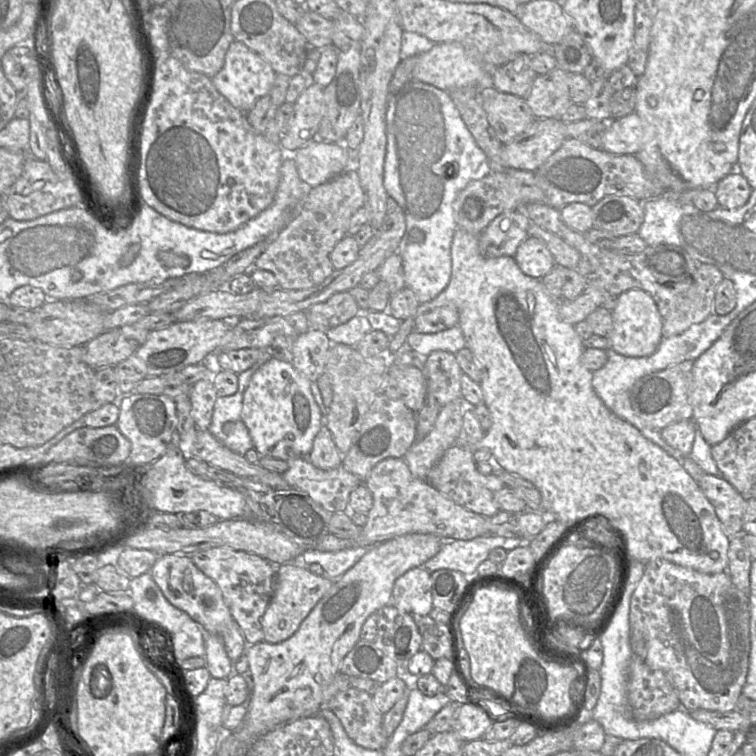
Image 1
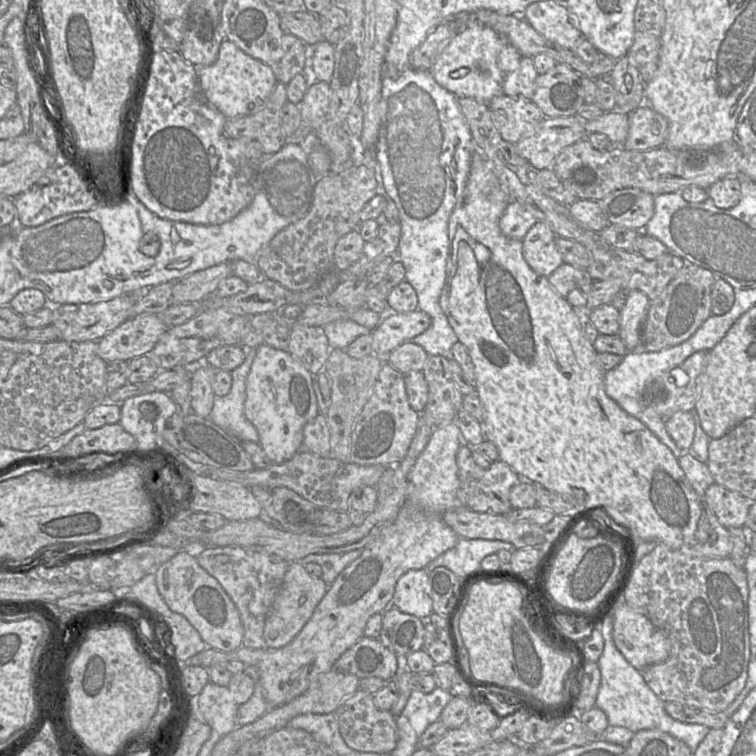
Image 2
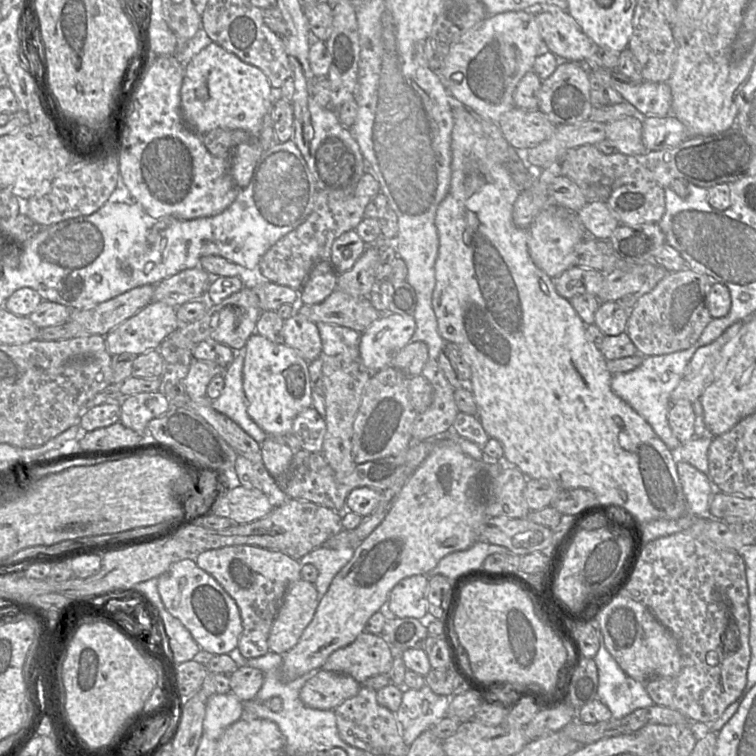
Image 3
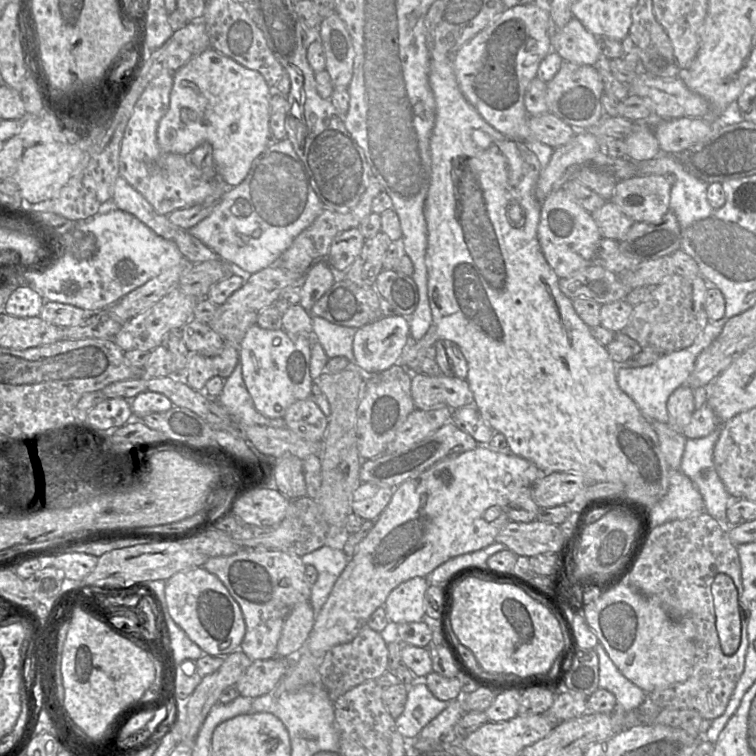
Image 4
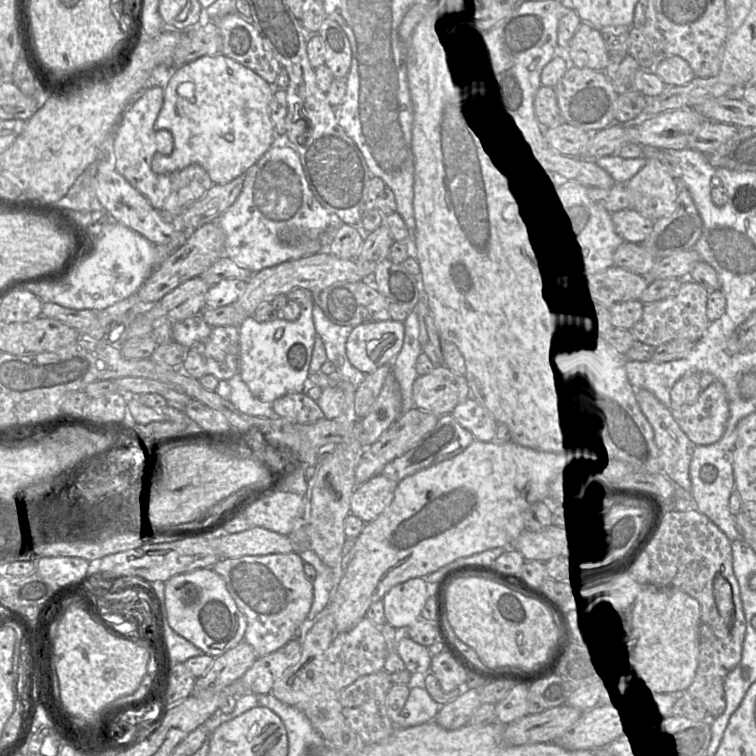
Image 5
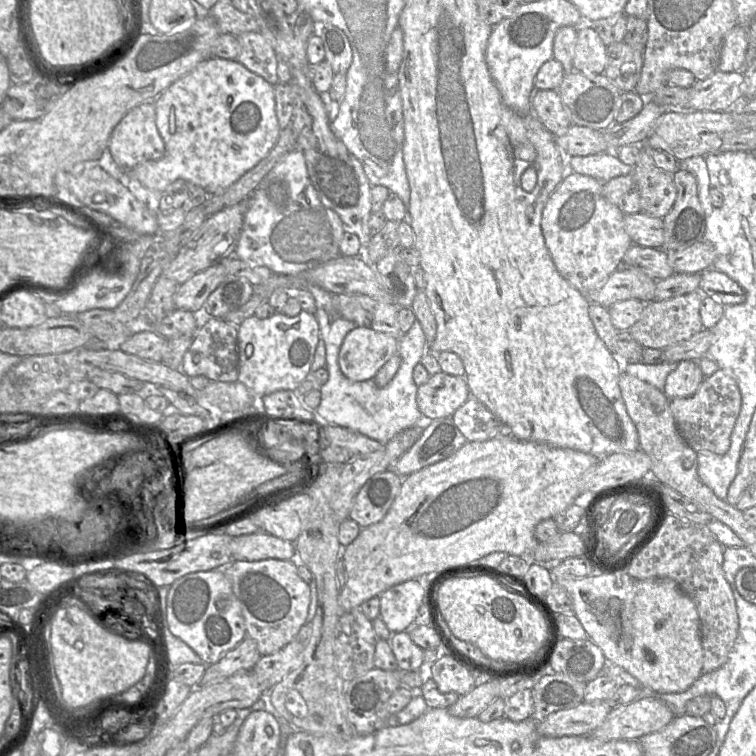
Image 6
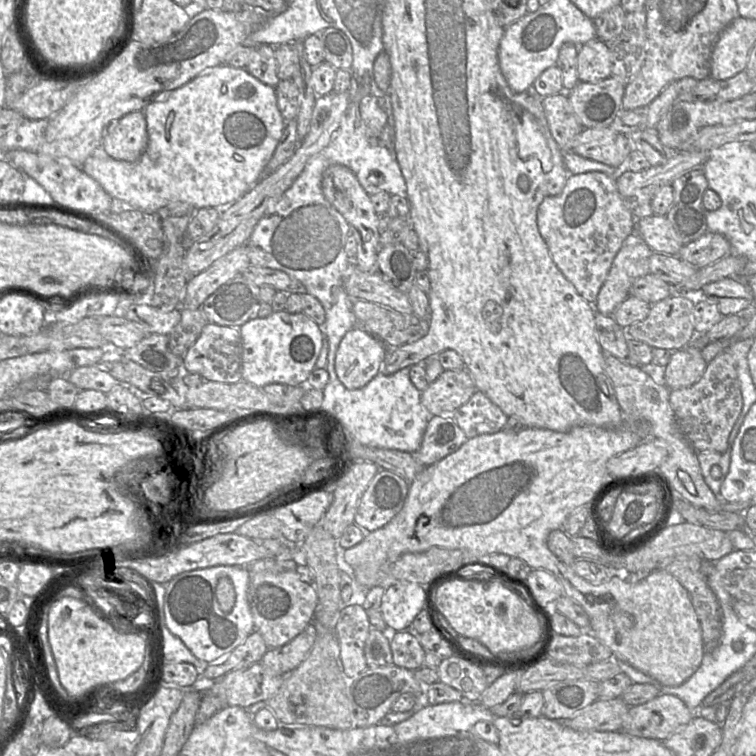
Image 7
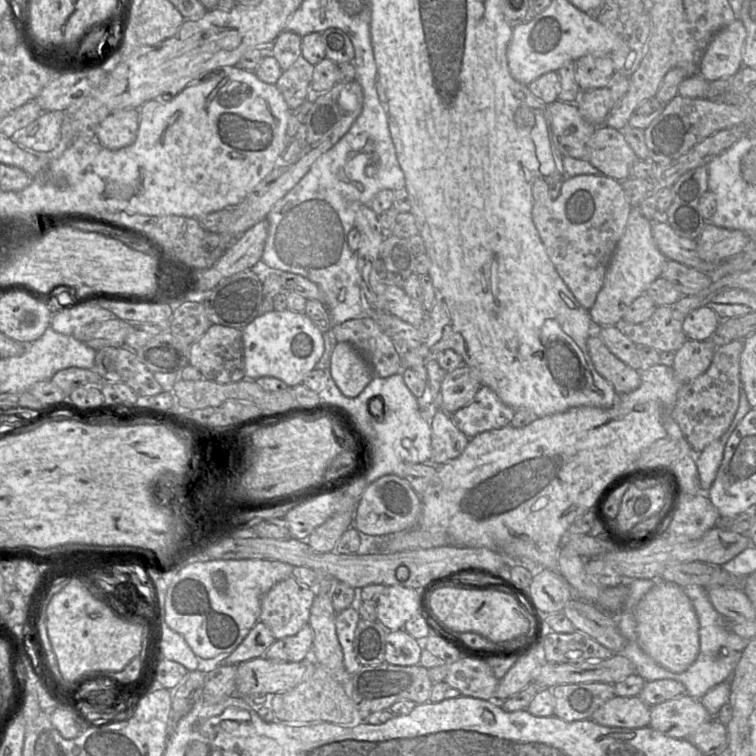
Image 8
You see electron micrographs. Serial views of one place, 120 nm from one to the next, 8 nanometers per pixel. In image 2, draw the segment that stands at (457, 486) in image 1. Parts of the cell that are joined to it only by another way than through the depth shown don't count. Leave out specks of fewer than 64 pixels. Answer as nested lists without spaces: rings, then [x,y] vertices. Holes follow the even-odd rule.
[[[462,441],[456,454],[456,463],[458,467],[458,499],[461,503],[475,512],[490,514],[507,514],[511,509],[510,490],[517,484],[518,474],[505,462],[496,460],[488,468],[478,466],[473,458],[473,446],[467,445]]]

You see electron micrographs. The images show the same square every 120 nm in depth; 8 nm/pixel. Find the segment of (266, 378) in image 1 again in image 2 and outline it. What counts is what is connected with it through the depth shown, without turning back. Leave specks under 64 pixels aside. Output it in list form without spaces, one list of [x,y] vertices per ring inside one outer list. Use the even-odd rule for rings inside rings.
[[[260,345],[246,379],[244,414],[256,428],[259,444],[272,464],[289,460],[303,447],[303,427],[319,414],[312,375],[288,351]]]

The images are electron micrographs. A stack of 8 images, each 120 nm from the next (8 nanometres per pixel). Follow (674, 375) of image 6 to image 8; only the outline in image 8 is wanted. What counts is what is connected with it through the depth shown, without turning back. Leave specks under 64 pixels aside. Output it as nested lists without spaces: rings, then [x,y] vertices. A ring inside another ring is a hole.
[[[687,339],[675,352],[672,369],[680,382],[687,382],[703,374],[711,365],[715,349],[710,340]]]

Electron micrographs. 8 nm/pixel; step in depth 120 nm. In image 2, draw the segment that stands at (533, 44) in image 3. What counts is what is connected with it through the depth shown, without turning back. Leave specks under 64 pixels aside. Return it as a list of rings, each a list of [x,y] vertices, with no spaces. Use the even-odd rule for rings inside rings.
[[[468,15],[468,27],[462,30],[461,32],[459,32],[450,41],[447,47],[443,50],[443,52],[437,58],[430,72],[433,75],[435,81],[440,86],[442,86],[443,88],[445,88],[446,90],[454,94],[457,98],[461,98],[461,97],[472,98],[480,103],[488,104],[493,97],[503,94],[502,87],[503,87],[503,82],[505,80],[505,77],[507,76],[508,73],[516,70],[519,67],[521,58],[522,58],[522,55],[519,53],[519,51],[516,48],[514,48],[512,45],[510,45],[505,39],[503,39],[498,33],[496,33],[493,29],[485,25],[482,25],[480,23],[470,22],[469,15]]]

